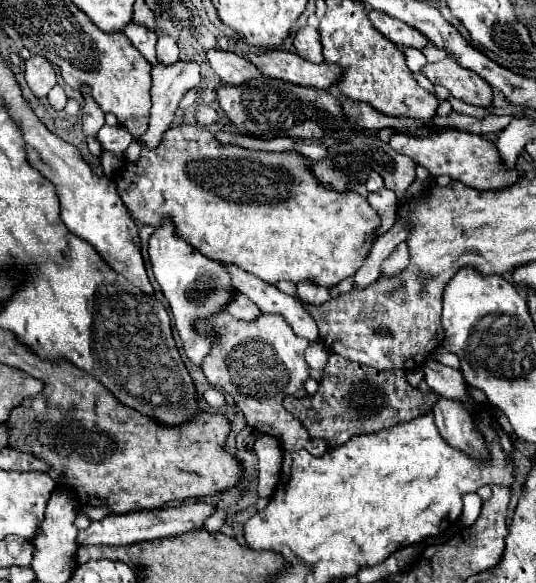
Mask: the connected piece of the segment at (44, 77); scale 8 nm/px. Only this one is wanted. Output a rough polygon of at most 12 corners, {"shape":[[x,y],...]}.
{"shape":[[40,55],[26,61],[24,77],[36,97],[56,85],[52,65]]}

